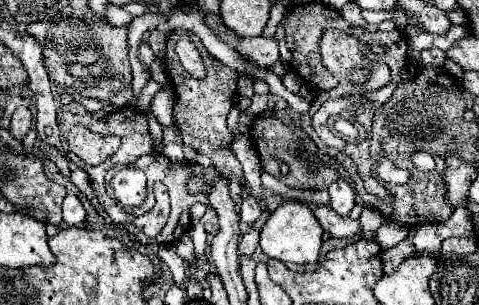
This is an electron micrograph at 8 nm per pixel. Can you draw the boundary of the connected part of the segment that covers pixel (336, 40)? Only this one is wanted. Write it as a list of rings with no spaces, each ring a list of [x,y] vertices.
[[[328,28],[320,40],[320,48],[324,54],[324,64],[332,72],[342,72],[340,70],[340,60],[344,54],[356,54],[358,50],[358,38],[338,30],[338,28]]]

